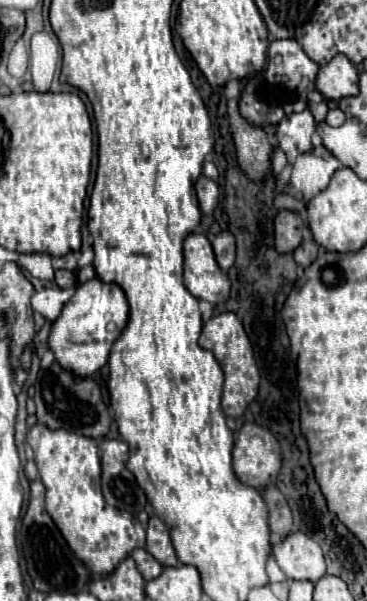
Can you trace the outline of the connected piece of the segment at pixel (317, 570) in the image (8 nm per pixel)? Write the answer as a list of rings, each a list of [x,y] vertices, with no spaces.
[[[291,532],[283,542],[273,546],[279,568],[291,580],[317,582],[327,574],[327,564],[321,546],[303,532]]]

